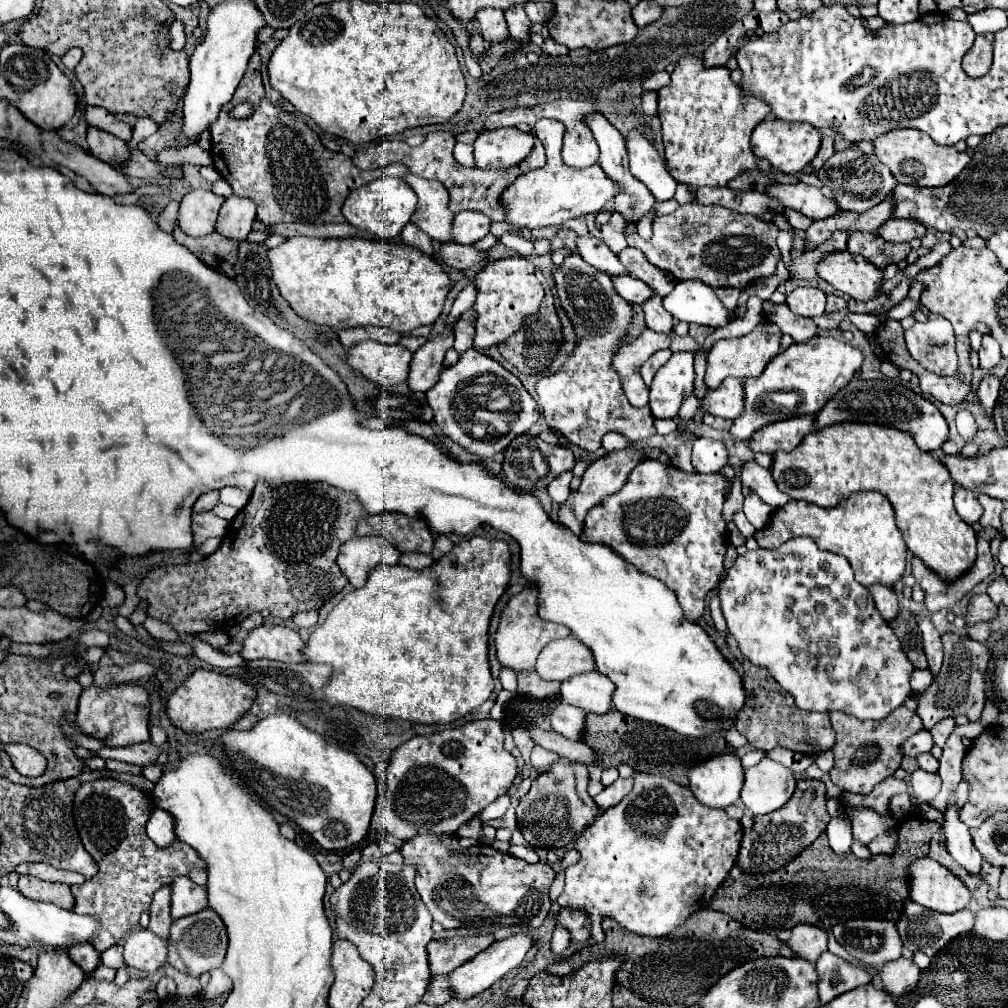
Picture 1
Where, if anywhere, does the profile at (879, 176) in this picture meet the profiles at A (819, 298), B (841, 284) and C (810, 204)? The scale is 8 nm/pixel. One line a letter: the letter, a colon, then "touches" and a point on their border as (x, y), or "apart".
A: apart
B: apart
C: touches (835, 201)

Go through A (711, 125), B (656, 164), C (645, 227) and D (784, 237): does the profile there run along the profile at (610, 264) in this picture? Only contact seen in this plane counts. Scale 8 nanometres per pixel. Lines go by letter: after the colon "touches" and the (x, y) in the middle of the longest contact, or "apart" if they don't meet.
A: apart
B: apart
C: apart
D: apart

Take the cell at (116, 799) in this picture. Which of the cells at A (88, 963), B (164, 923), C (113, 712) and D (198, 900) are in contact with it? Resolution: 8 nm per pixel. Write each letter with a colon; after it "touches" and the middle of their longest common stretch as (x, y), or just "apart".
A: touches (93, 947)
B: touches (155, 892)
C: apart
D: touches (178, 876)

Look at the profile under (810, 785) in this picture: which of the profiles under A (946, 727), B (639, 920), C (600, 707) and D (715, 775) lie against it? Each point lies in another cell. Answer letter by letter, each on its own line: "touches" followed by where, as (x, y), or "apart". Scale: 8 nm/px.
A: apart
B: touches (739, 849)
C: apart
D: apart

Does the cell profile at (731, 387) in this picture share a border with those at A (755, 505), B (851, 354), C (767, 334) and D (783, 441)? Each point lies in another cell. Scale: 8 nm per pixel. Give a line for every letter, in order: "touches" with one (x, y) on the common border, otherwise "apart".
A: apart
B: touches (744, 400)
C: touches (724, 380)
D: apart

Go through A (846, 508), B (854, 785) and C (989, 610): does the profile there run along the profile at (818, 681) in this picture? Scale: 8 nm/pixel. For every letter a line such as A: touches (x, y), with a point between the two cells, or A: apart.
A: touches (823, 550)
B: touches (865, 719)
C: apart

